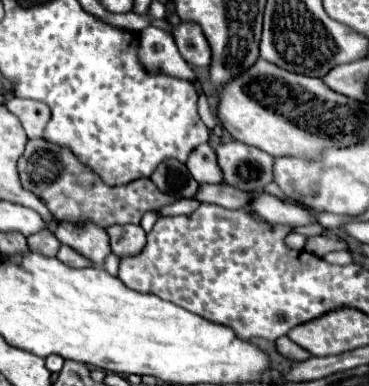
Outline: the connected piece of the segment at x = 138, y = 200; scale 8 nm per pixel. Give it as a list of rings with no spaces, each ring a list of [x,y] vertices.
[[[44,138],[28,140],[26,150],[18,160],[18,172],[22,186],[34,192],[58,222],[72,222],[76,226],[84,226],[86,222],[100,228],[108,228],[112,224],[138,224],[142,214],[174,202],[168,194],[160,194],[150,178],[138,178],[114,188],[106,186],[96,174],[92,174],[92,170],[80,164],[68,148],[60,148]]]

